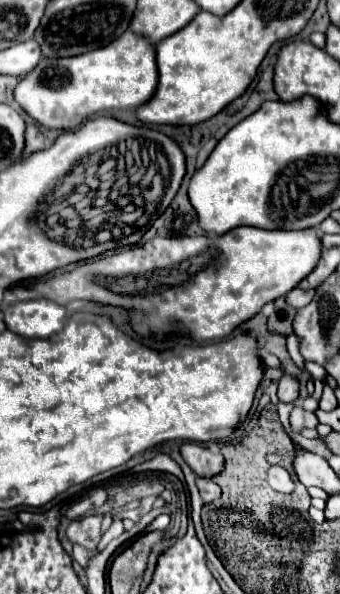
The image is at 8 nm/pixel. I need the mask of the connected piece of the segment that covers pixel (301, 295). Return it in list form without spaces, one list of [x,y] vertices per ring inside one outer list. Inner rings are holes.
[[[295,287],[286,295],[286,302],[290,306],[299,309],[309,304],[312,301],[314,294],[314,289],[302,290],[299,287]]]

